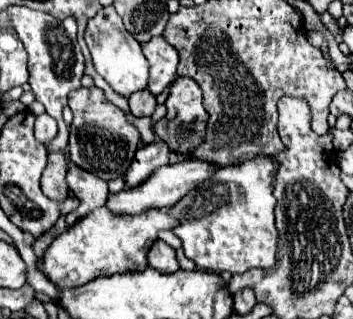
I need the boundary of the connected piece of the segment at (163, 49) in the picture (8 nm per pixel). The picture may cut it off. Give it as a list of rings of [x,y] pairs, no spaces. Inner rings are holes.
[[[152,37],[152,41],[144,43],[144,55],[150,63],[150,81],[148,89],[154,95],[160,95],[168,83],[176,79],[178,69],[178,53],[174,45],[168,45],[164,37]]]

